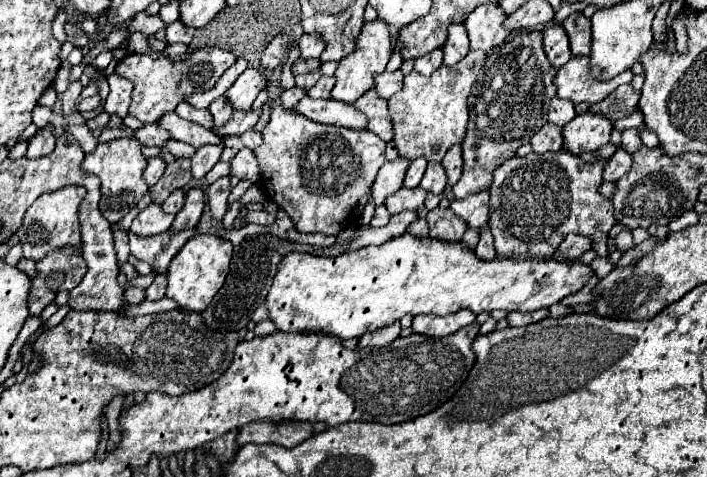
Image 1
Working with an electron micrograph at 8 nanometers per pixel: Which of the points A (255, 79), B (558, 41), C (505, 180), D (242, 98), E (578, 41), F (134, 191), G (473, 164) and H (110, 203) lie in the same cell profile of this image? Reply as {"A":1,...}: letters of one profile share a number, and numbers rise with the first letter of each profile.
{"A":1,"B":2,"C":3,"D":1,"E":4,"F":5,"G":6,"H":5}

